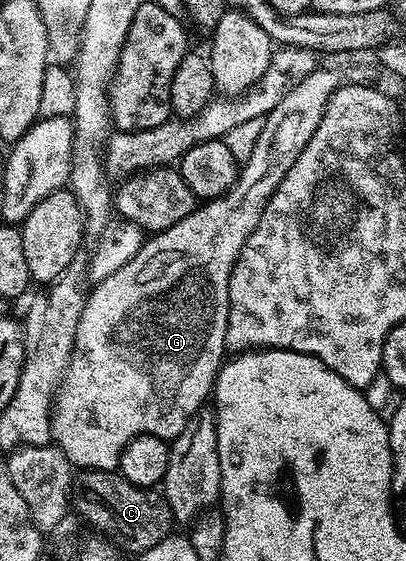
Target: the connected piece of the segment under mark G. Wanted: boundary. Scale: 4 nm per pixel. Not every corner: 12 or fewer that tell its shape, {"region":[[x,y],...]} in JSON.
{"region":[[319,67],[221,197],[89,290],[52,414],[117,470],[207,404],[244,243],[344,82]]}

